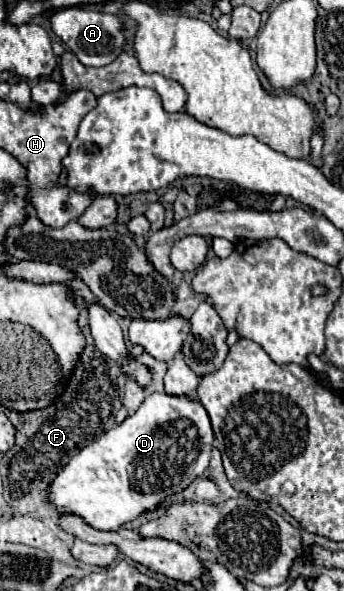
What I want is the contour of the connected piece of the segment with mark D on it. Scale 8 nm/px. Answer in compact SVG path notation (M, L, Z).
M151 393L137 413L71 457L47 485L45 503L55 515L75 513L95 529L115 531L199 477L209 467L213 439L211 421L199 399Z

